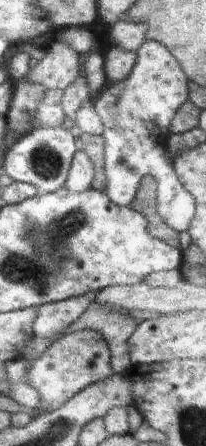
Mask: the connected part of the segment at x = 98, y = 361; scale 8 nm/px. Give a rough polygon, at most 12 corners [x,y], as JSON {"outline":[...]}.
{"outline":[[76,329],[52,341],[26,372],[56,410],[113,373],[106,339]]}

